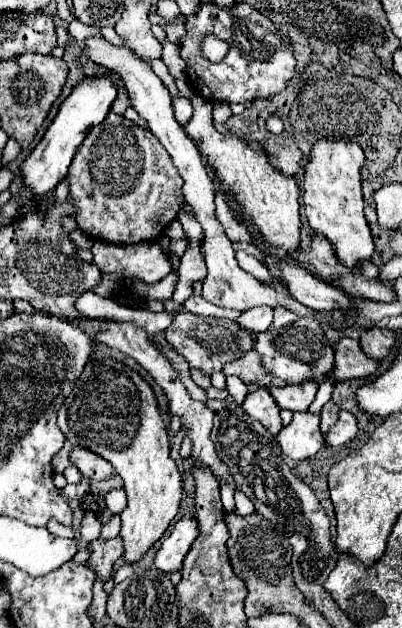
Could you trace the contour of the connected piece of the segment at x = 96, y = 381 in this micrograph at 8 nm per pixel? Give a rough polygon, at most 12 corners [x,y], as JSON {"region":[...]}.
{"region":[[90,360],[58,410],[128,498],[134,564],[182,498],[168,424],[126,364]]}

